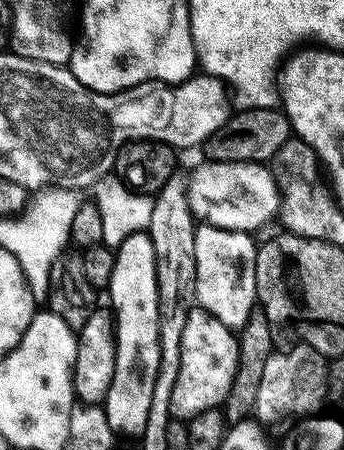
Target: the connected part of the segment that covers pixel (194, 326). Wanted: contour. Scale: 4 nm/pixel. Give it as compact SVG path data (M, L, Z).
M197 305L191 306L180 337L180 373L176 385L172 385L170 414L175 420L189 421L196 413L223 406L239 366L239 340L239 336L216 321L212 313Z

